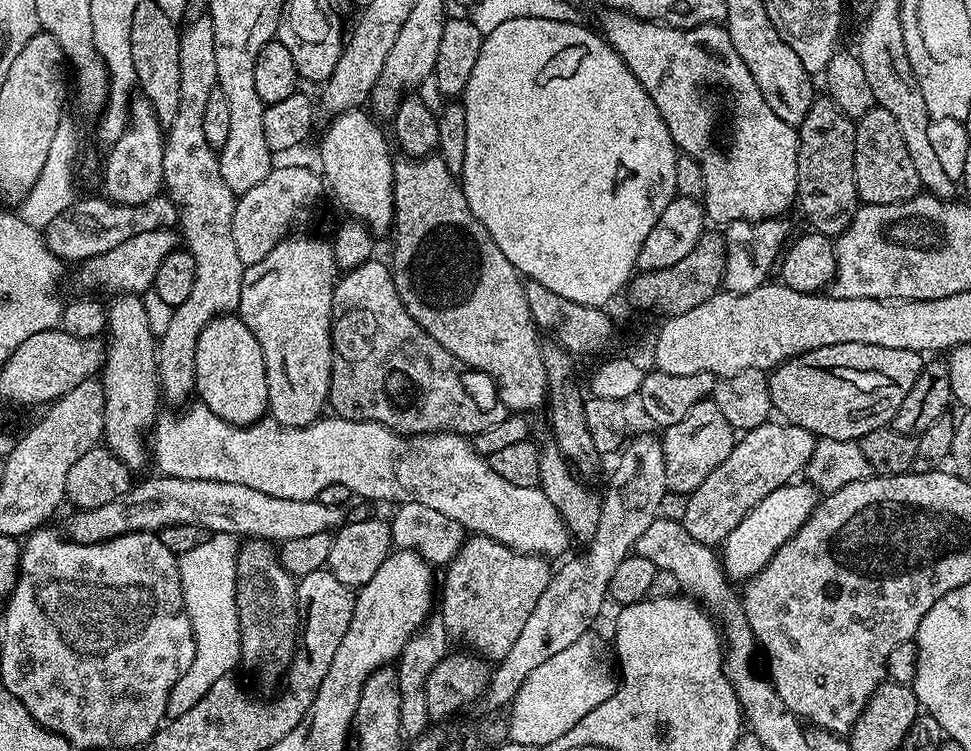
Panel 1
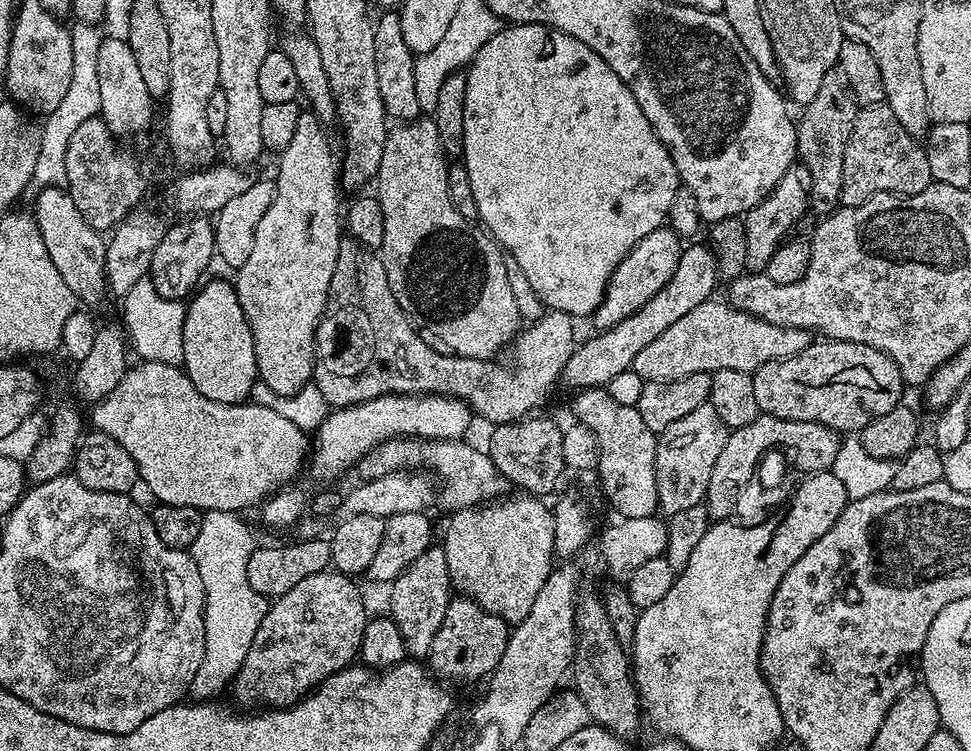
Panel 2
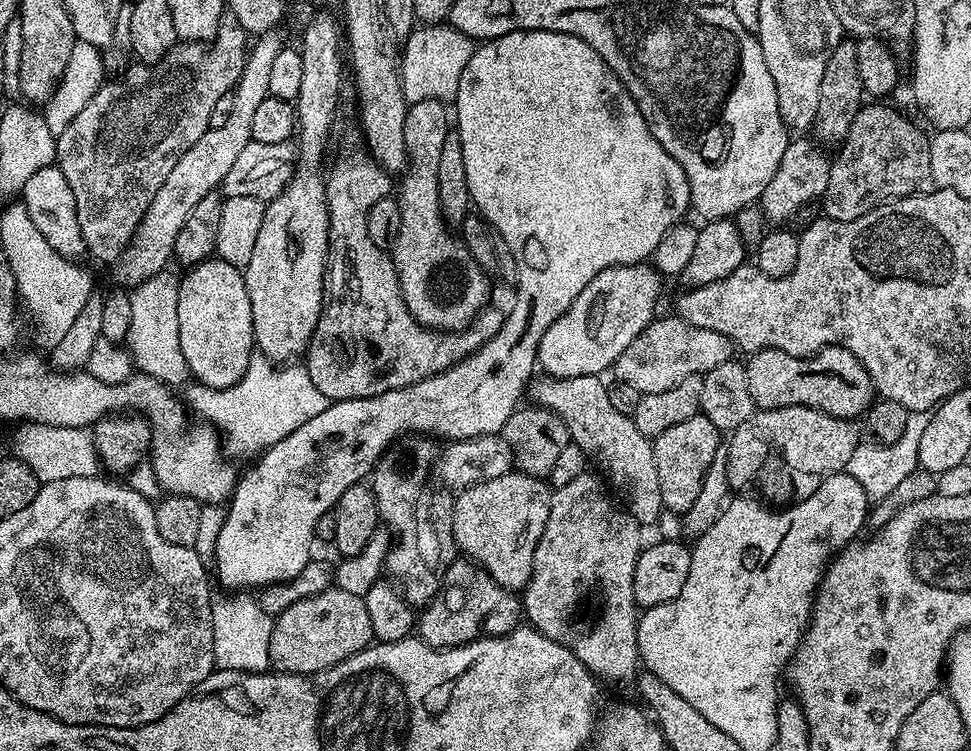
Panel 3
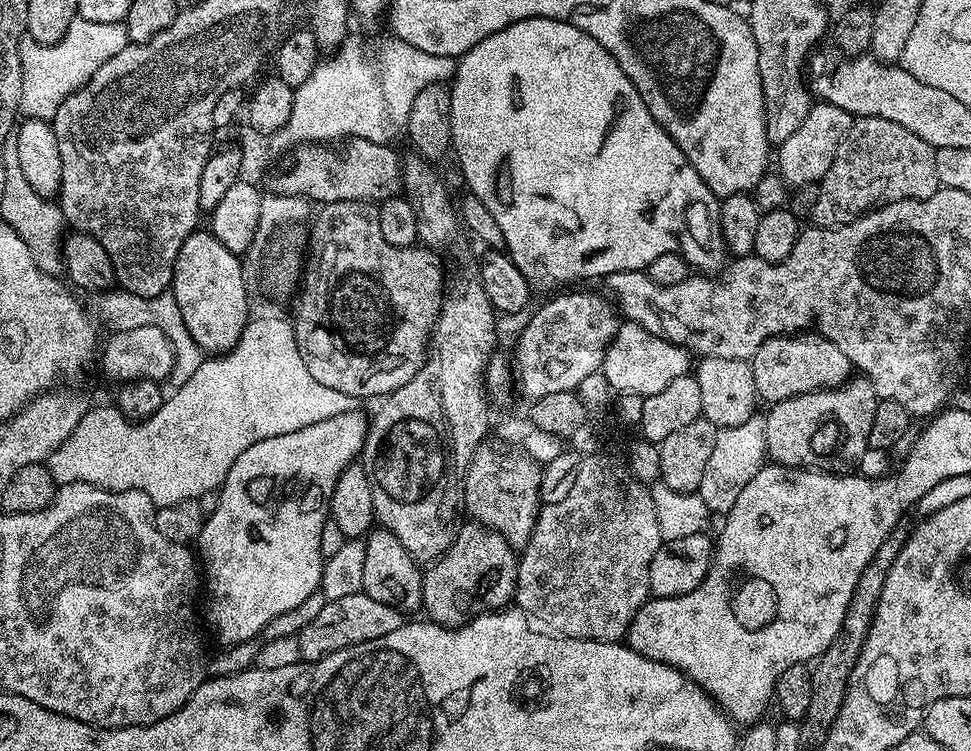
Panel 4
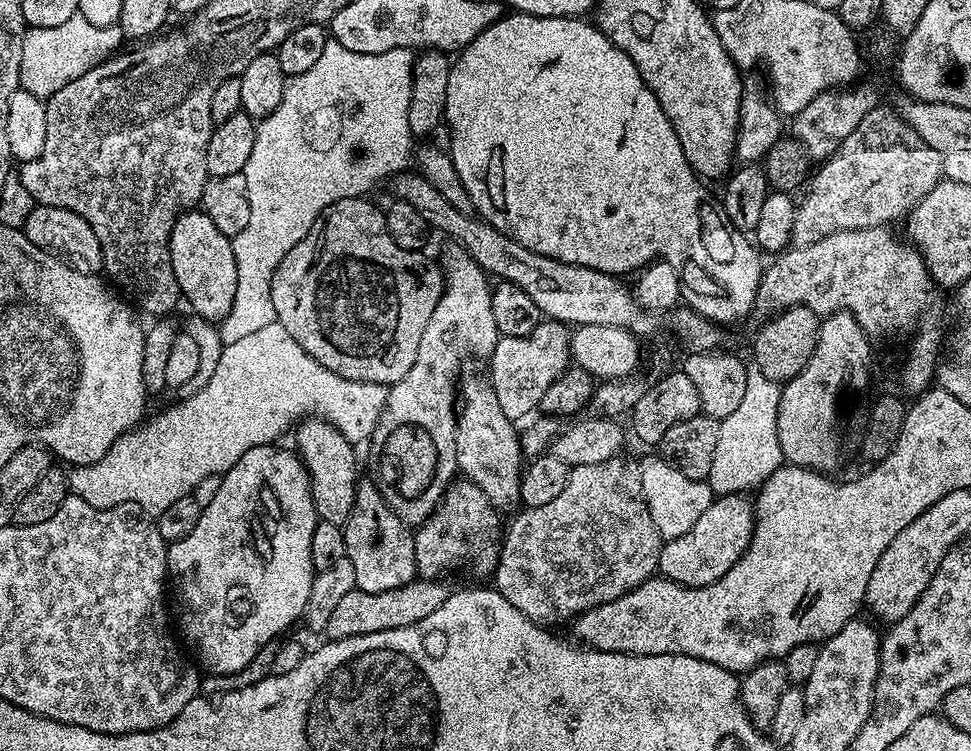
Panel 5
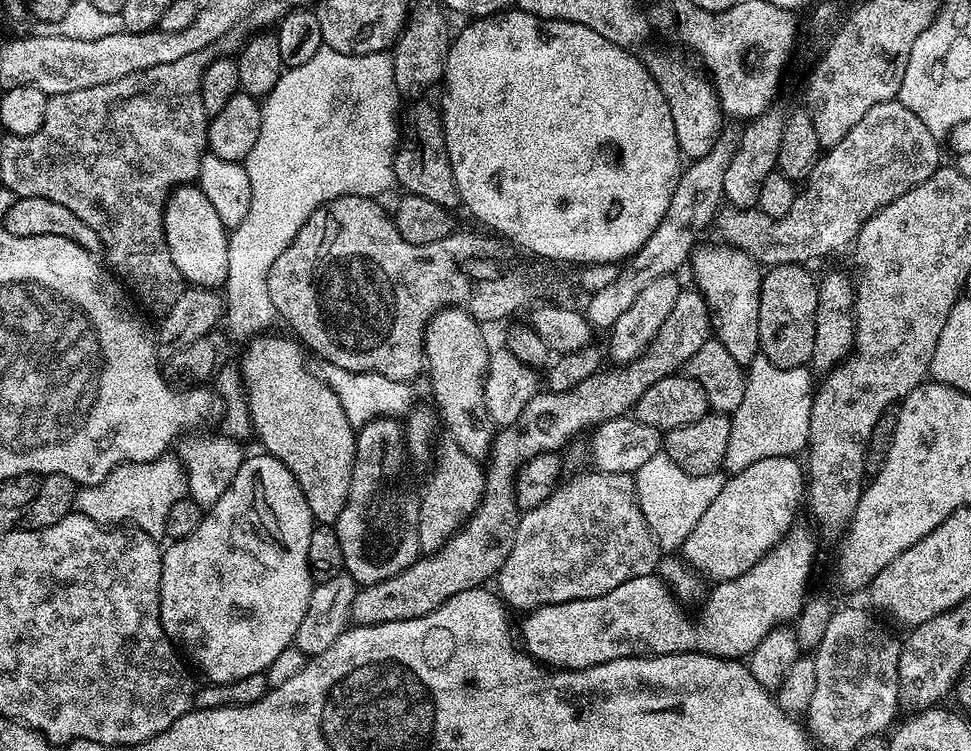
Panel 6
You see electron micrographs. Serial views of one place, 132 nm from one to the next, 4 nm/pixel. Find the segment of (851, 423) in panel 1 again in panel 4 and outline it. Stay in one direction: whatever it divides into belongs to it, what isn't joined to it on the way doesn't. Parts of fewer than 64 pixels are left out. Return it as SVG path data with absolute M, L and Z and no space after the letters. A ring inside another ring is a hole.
M800 330L786 336L772 336L766 342L762 342L762 346L758 346L750 363L754 370L756 395L761 401L768 400L769 405L798 394L815 392L817 388L837 388L850 376L850 365L842 350L838 350L834 342L830 342L815 330Z

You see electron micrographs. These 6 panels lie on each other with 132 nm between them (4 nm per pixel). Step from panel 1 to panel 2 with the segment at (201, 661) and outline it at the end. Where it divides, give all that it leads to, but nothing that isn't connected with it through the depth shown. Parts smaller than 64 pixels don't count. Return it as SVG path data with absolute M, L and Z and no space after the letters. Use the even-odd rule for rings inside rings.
M204 512L202 531L190 549L198 574L202 574L206 630L202 666L198 666L190 689L191 699L196 702L211 701L231 685L242 662L246 662L250 642L254 642L254 634L258 634L258 626L262 626L262 618L268 612L269 601L256 593L248 577L250 554L258 547L258 540L240 519L235 512Z

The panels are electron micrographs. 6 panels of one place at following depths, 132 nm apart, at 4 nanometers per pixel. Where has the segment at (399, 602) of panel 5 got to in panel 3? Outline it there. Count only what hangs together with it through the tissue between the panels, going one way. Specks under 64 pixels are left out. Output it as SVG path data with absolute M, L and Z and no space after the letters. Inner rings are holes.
M329 586L322 594L294 602L294 606L275 617L270 638L271 667L277 672L310 676L358 654L373 640L370 614L366 611L364 598Z

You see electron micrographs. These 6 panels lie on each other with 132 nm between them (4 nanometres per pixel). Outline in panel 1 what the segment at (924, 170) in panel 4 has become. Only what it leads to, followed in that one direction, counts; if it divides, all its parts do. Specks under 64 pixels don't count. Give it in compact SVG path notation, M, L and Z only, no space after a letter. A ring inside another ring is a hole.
M882 107L871 108L866 114L862 114L860 120L855 121L856 137L854 138L854 182L856 183L856 194L861 201L866 204L893 204L894 202L902 202L909 200L915 196L921 195L920 179L918 173L914 170L914 165L910 163L910 154L906 150L906 142L902 142L902 133L898 130L898 122L894 122L894 114L890 114L890 110Z

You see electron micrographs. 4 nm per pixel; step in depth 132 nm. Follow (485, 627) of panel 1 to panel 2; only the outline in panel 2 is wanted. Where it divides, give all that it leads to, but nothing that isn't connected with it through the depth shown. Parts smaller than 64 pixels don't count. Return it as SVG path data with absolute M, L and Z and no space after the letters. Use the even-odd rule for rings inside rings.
M531 494L517 497L505 504L489 502L451 513L442 541L453 589L498 614L509 626L520 624L530 614L538 590L552 573L556 550L553 509Z

